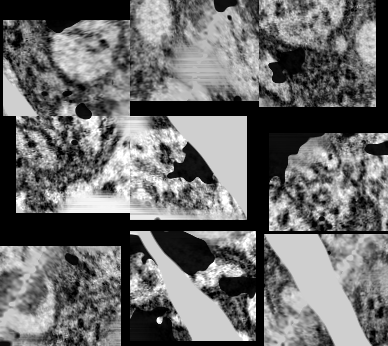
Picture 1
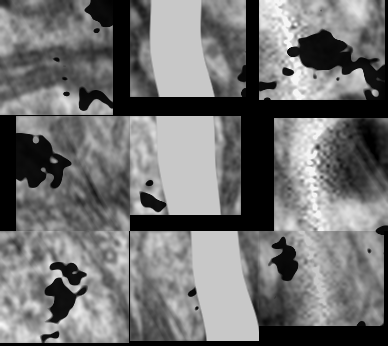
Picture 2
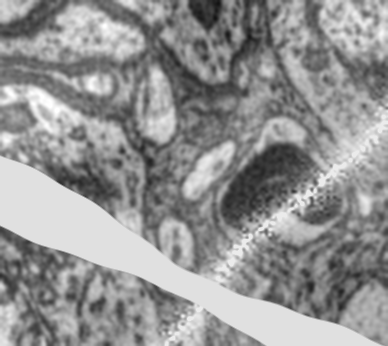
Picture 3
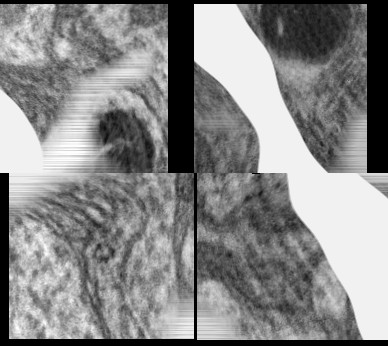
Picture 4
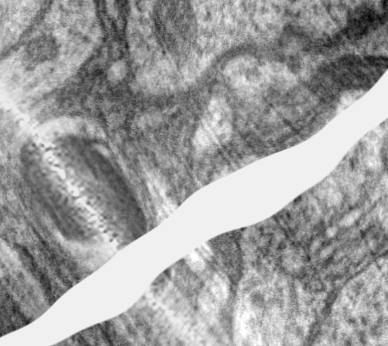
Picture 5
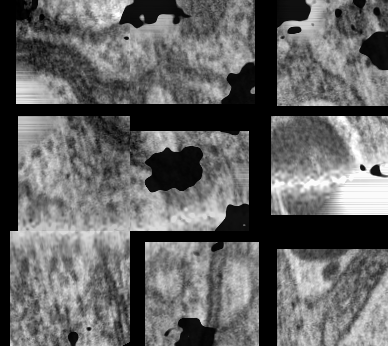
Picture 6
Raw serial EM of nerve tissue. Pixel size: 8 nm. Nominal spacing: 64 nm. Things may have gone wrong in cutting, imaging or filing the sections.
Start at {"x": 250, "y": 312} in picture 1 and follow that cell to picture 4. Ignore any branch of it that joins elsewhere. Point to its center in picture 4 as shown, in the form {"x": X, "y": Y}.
{"x": 328, "y": 289}

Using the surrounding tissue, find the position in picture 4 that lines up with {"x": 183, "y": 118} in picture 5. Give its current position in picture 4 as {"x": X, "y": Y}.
{"x": 14, "y": 87}

